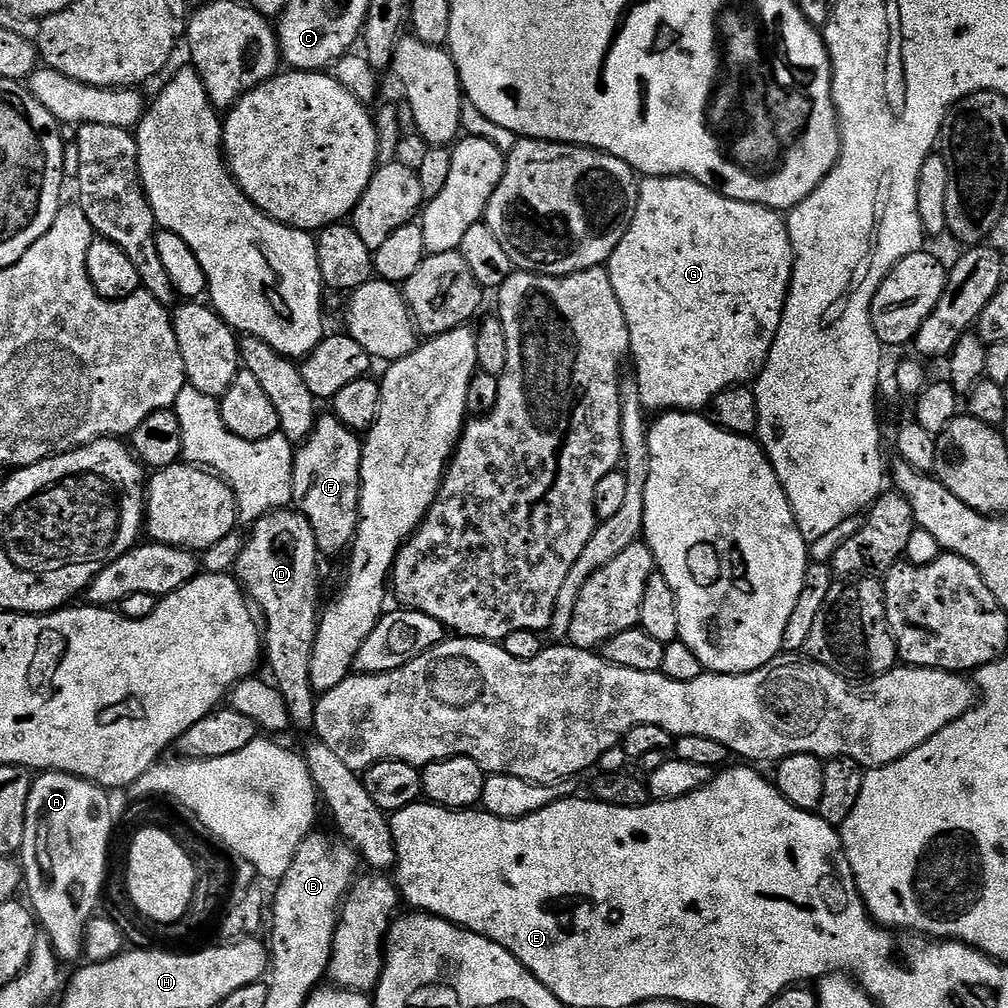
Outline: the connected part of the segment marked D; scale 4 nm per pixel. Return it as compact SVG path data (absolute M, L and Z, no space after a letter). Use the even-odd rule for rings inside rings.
M287 508L269 513L262 519L253 523L252 534L249 533L244 543L239 562L236 563L235 573L248 598L266 613L266 626L262 630L262 644L266 664L272 670L272 677L277 688L283 695L288 710L288 718L291 729L302 734L309 735L316 727L316 693L310 682L310 658L314 638L317 635L317 626L320 617L320 588L318 586L318 558L320 551L317 546L316 535L306 517L299 511Z

